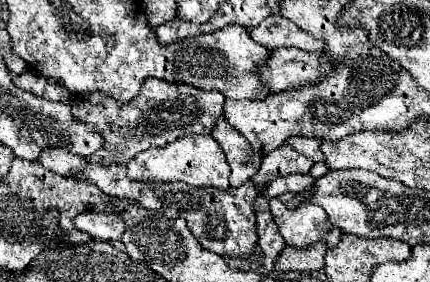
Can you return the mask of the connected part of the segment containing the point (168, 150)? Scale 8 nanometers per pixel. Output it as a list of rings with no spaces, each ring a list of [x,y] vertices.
[[[186,135],[166,147],[150,147],[138,153],[134,159],[128,161],[128,177],[136,181],[150,181],[150,183],[170,183],[170,181],[184,181],[194,187],[216,187],[228,189],[228,175],[230,167],[220,145],[210,135]]]

